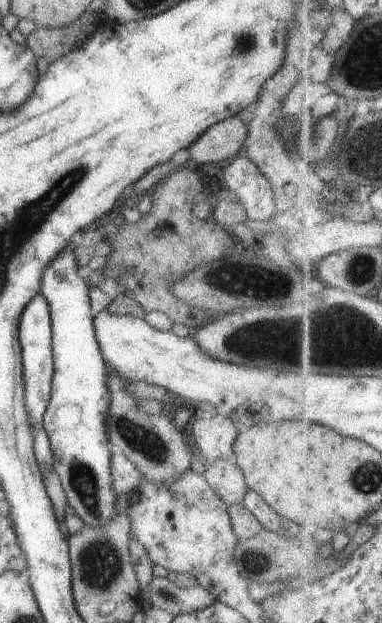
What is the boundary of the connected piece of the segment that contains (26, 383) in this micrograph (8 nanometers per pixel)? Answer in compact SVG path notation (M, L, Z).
M40 292L35 293L29 303L25 304L18 321L18 341L21 349L23 373L23 403L29 415L29 425L33 431L33 453L39 469L51 469L52 451L46 431L43 429L42 417L50 398L50 381L53 375L53 355L51 349L51 321L47 300Z

